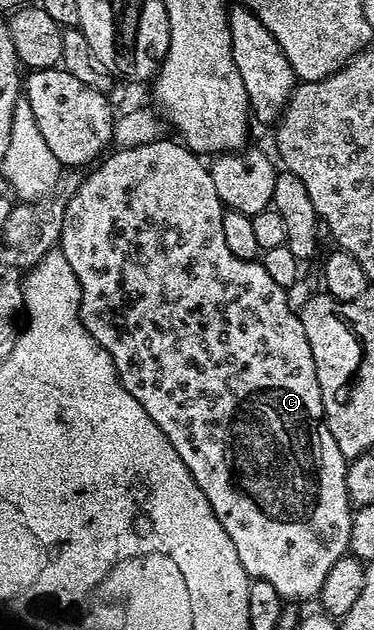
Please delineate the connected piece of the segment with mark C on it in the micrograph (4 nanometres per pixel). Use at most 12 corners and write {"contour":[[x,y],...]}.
{"contour":[[200,154],[63,206],[81,323],[233,539],[318,598],[349,461]]}

